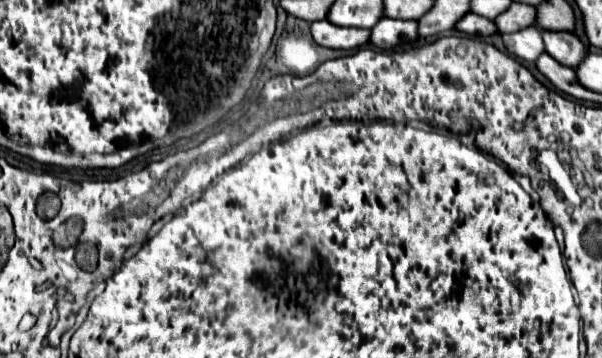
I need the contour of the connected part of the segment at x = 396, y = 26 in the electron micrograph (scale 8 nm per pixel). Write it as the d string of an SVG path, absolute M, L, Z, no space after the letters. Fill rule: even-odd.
M381 18L373 28L371 28L371 38L369 42L379 46L379 48L393 48L399 44L407 42L417 42L417 24L415 20L389 20Z

